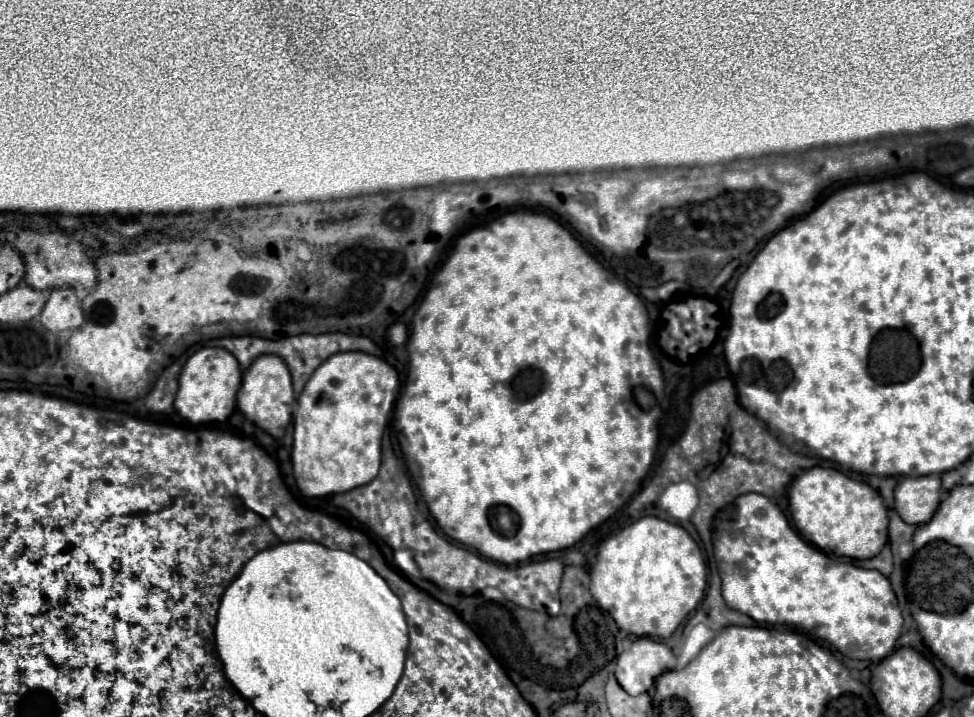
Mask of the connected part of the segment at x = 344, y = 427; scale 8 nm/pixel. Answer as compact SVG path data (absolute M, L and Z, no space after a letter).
M351 351L351 353L331 355L311 375L309 383L305 385L305 391L297 401L297 411L293 415L295 441L293 441L291 461L293 461L293 475L301 495L325 497L335 493L347 493L377 477L381 465L381 437L389 421L389 413L393 409L399 387L397 371L393 369L393 377L389 377L383 365L389 363L367 353Z

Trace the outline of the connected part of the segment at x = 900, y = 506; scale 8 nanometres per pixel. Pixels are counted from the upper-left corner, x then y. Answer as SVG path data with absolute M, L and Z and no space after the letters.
M905 477L895 487L895 509L905 523L927 523L941 501L941 477Z

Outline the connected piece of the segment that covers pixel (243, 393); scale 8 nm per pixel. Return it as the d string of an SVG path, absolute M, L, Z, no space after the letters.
M261 355L253 361L249 371L245 371L243 375L243 385L237 393L237 405L249 421L267 431L271 437L281 439L285 435L287 425L291 423L295 395L289 369L285 367L285 363L281 363L281 359L277 359L277 355Z

